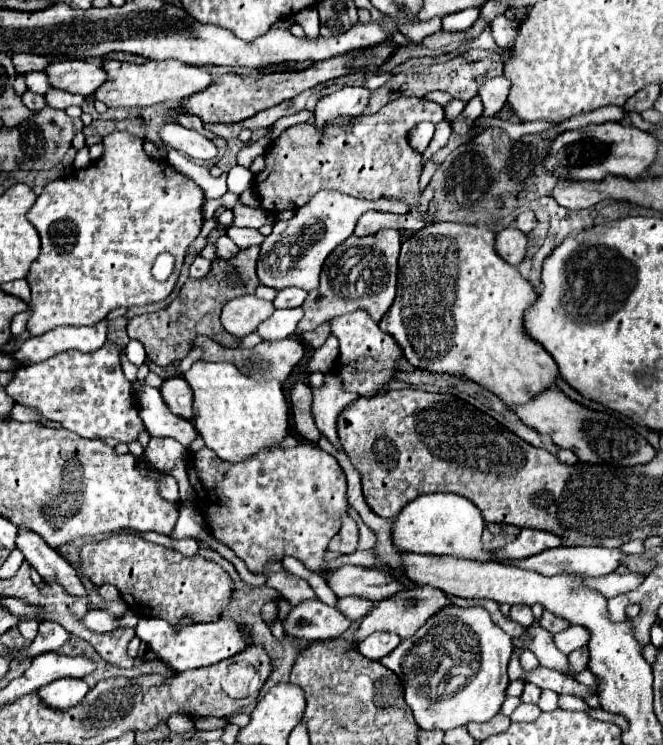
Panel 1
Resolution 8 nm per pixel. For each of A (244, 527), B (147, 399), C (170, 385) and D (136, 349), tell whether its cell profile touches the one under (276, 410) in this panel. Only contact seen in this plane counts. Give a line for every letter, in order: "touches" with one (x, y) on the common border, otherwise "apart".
A: touches (237, 462)
B: touches (194, 427)
C: touches (192, 394)
D: apart

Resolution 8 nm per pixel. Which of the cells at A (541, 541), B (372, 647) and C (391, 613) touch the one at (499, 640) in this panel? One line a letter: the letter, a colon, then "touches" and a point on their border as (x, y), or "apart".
A: apart
B: touches (391, 650)
C: touches (426, 621)

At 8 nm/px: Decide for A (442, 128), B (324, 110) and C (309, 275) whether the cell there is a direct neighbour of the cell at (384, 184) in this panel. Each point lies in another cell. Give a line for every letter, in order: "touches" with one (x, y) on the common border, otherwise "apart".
A: touches (421, 160)
B: touches (331, 122)
C: touches (356, 198)

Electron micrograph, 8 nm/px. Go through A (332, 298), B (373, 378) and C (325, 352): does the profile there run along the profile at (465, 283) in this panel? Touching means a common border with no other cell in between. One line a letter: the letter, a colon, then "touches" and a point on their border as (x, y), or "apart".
A: touches (395, 281)
B: touches (392, 338)
C: apart

